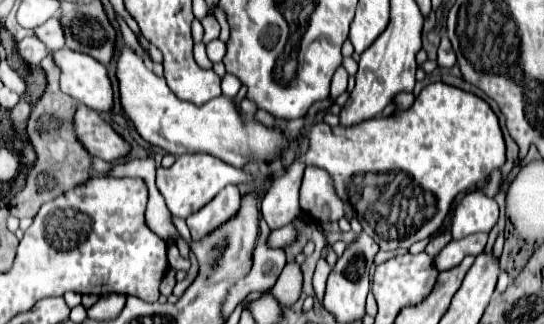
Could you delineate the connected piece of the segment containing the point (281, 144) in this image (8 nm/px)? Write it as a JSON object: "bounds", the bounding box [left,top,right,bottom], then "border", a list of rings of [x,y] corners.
{"bounds":[117,45,297,167],"border":[[[125,45],[117,59],[117,81],[119,81],[119,101],[133,123],[135,131],[153,147],[159,147],[175,157],[185,153],[209,153],[227,165],[243,167],[247,161],[281,161],[289,165],[293,157],[297,157],[293,143],[287,145],[287,137],[275,129],[267,129],[261,123],[253,121],[249,115],[241,119],[239,111],[235,111],[235,103],[221,95],[205,105],[197,107],[193,103],[179,101],[173,91],[167,87],[163,77],[157,77],[151,69],[145,67],[143,59]]]}

